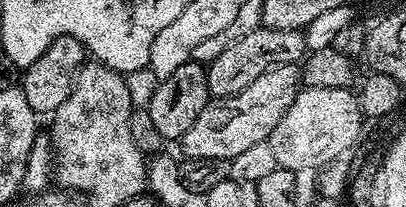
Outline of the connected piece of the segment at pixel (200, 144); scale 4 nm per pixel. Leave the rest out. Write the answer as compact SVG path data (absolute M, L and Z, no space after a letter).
M297 64L281 65L275 69L264 71L260 79L252 79L244 91L234 93L230 97L211 99L196 115L196 123L188 127L188 131L180 138L180 146L190 159L216 159L231 161L248 147L256 147L256 143L269 141L276 123L288 111L288 107L296 99L300 88L300 69Z

